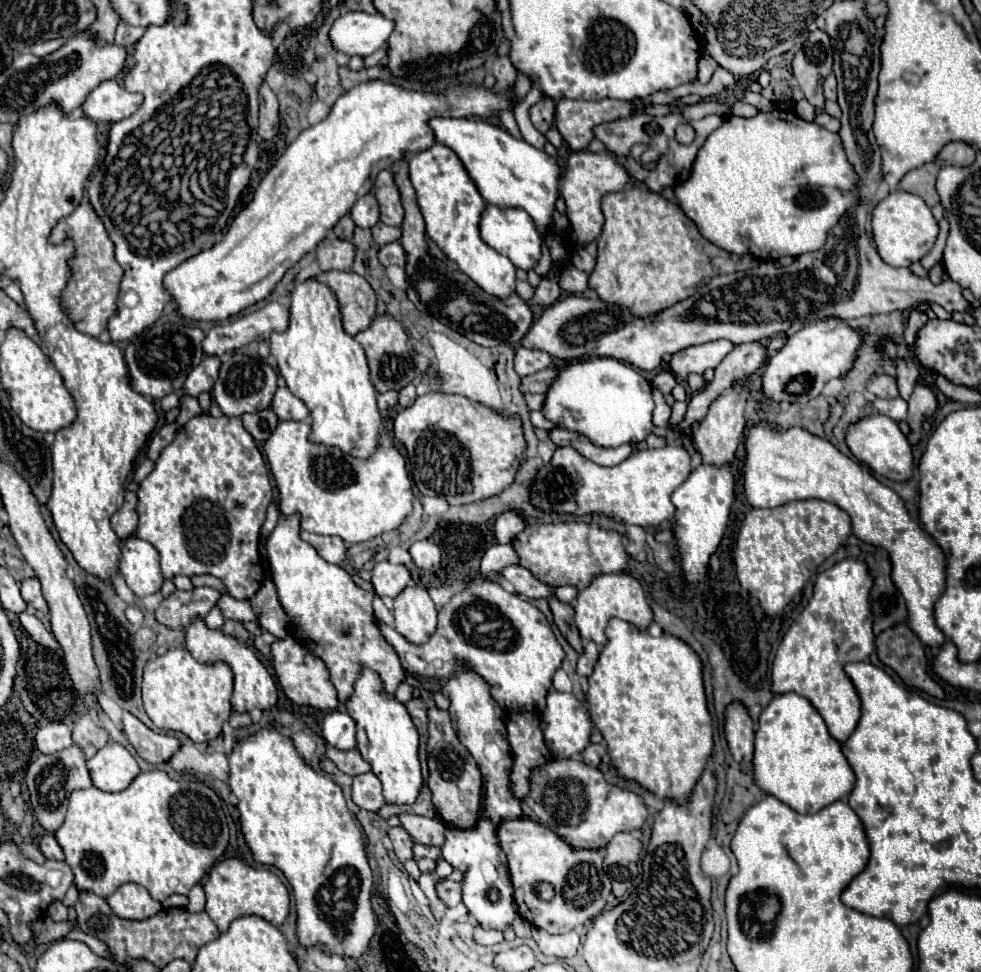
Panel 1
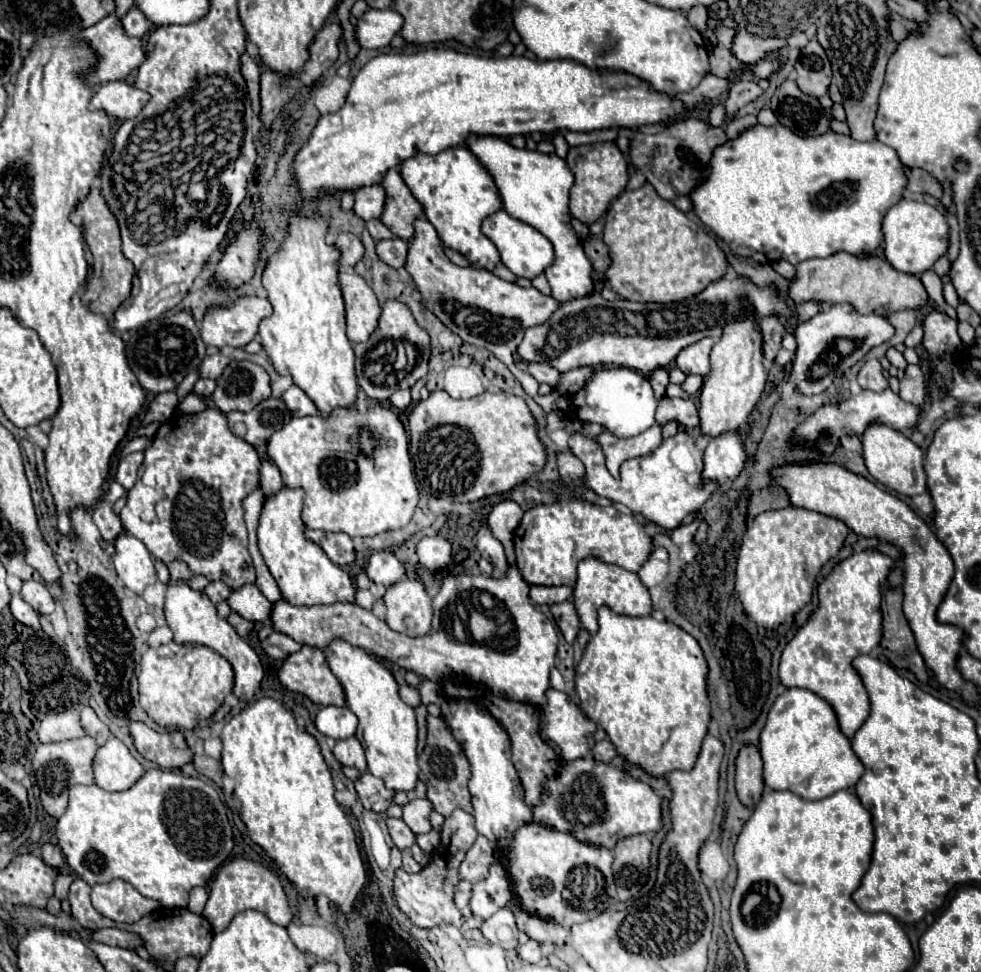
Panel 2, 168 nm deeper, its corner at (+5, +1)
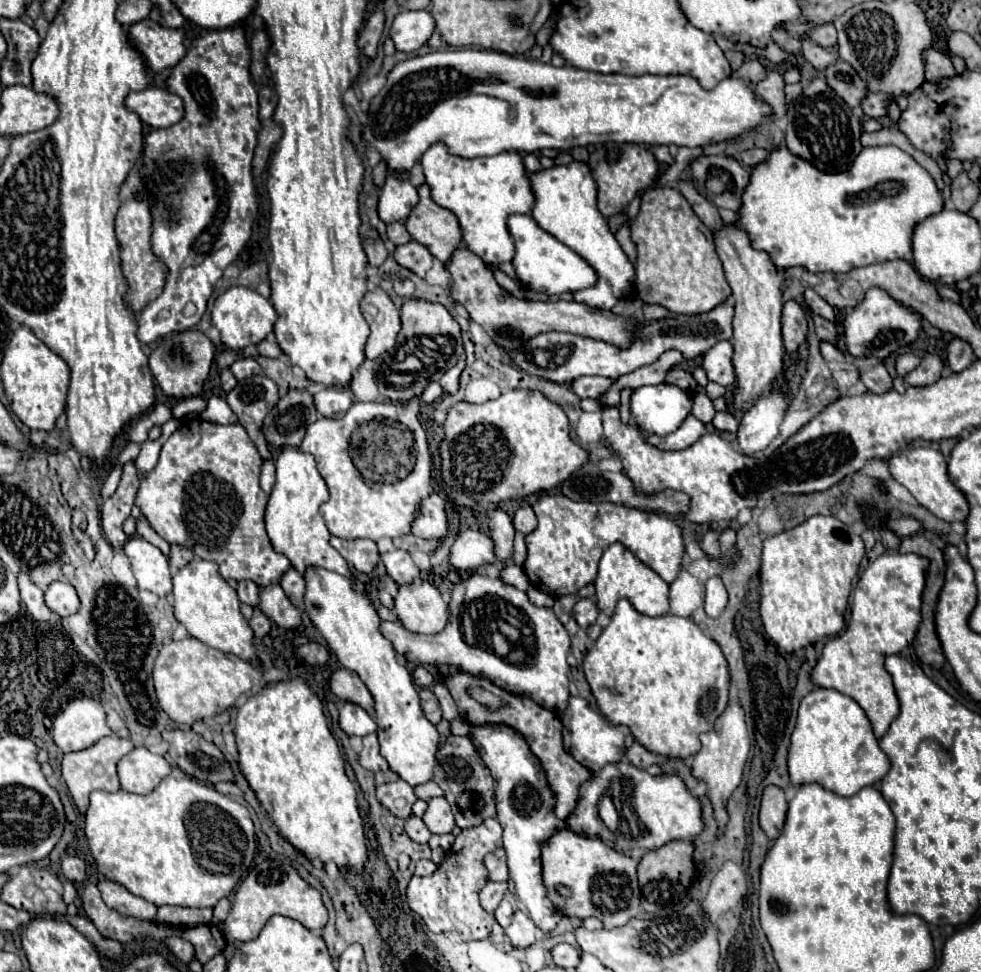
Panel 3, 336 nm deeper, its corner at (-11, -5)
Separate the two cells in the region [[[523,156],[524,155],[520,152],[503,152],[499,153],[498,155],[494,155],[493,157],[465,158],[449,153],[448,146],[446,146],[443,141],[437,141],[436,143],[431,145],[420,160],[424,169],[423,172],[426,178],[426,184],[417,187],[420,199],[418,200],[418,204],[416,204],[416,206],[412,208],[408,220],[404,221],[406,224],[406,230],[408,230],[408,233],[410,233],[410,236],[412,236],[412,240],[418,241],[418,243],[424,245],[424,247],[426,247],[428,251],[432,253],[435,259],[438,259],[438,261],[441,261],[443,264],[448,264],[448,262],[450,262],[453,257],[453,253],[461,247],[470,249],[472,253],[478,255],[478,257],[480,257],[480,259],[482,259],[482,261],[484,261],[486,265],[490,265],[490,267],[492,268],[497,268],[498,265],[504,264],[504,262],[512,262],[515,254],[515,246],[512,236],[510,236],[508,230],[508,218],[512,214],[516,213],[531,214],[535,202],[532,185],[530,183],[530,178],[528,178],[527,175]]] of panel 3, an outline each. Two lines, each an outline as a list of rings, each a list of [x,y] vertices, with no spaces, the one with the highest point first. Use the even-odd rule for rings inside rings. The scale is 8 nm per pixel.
[[[437,141],[420,160],[432,200],[456,215],[465,248],[492,268],[512,262],[515,254],[507,224],[509,216],[531,214],[534,207],[535,197],[523,156],[520,152],[503,152],[493,157],[459,157],[449,153],[443,141]]]
[[[428,184],[417,189],[420,199],[412,208],[408,220],[404,221],[406,230],[412,240],[424,245],[435,259],[448,264],[453,253],[465,247],[459,221],[452,211],[432,200]]]

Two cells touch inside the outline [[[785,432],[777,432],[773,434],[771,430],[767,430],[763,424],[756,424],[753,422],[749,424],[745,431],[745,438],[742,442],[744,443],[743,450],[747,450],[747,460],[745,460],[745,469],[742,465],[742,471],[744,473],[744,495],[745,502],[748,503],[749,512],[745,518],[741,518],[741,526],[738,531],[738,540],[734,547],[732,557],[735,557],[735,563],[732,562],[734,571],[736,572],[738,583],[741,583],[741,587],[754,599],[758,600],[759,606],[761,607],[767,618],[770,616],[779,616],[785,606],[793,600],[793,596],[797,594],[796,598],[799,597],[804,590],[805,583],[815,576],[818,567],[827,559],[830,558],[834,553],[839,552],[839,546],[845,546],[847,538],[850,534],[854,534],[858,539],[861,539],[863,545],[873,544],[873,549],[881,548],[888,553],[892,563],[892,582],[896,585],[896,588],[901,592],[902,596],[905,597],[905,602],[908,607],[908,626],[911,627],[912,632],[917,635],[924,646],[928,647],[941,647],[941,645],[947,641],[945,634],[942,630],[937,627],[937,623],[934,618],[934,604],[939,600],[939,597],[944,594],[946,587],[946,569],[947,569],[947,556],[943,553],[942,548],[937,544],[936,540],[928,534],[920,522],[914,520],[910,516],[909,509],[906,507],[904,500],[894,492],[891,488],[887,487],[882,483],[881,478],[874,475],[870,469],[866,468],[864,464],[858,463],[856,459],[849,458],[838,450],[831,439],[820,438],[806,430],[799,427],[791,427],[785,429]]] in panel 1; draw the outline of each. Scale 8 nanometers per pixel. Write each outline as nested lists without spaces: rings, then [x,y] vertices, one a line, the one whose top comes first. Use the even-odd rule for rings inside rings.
[[[753,422],[749,424],[745,431],[745,438],[743,438],[742,442],[744,443],[743,450],[747,450],[747,460],[745,460],[745,469],[742,465],[742,471],[744,473],[744,495],[745,502],[748,503],[749,508],[777,508],[778,506],[784,506],[784,504],[789,504],[789,502],[801,501],[801,500],[824,500],[824,502],[832,502],[833,504],[837,504],[839,508],[842,508],[849,514],[852,522],[852,534],[854,534],[858,539],[861,539],[863,545],[873,544],[873,549],[881,548],[884,549],[888,553],[888,557],[890,557],[892,563],[892,582],[896,585],[896,588],[901,592],[902,596],[905,597],[905,602],[908,607],[908,626],[911,627],[912,632],[917,635],[917,637],[921,640],[924,646],[928,647],[941,647],[941,645],[947,641],[945,634],[943,634],[942,630],[937,627],[937,623],[934,618],[934,604],[939,600],[939,597],[944,594],[946,587],[946,569],[947,569],[947,556],[943,553],[942,548],[940,548],[939,544],[937,544],[936,540],[928,534],[924,527],[920,524],[920,522],[914,520],[910,516],[909,509],[906,507],[904,500],[894,492],[891,488],[887,487],[882,483],[881,478],[874,475],[870,469],[866,468],[864,464],[858,463],[856,459],[849,458],[842,452],[838,450],[831,439],[820,438],[806,430],[803,430],[799,427],[791,427],[789,429],[785,429],[785,432],[777,432],[777,434],[773,434],[771,430],[767,430],[763,424],[756,424]]]
[[[810,499],[810,500],[801,500],[795,502],[789,502],[789,504],[784,504],[784,506],[778,506],[777,508],[749,508],[747,509],[747,516],[741,518],[741,526],[738,531],[738,540],[734,547],[734,552],[732,557],[735,557],[735,563],[732,562],[734,571],[736,572],[738,583],[741,583],[741,587],[754,599],[758,600],[759,606],[761,607],[764,614],[767,615],[767,618],[770,619],[770,616],[779,616],[785,606],[793,600],[793,596],[797,594],[796,598],[799,597],[804,590],[805,583],[815,576],[818,567],[827,559],[830,558],[834,553],[839,552],[839,546],[845,546],[847,538],[852,533],[852,522],[849,514],[845,512],[842,508],[839,508],[837,504],[832,502],[824,502],[824,500]]]

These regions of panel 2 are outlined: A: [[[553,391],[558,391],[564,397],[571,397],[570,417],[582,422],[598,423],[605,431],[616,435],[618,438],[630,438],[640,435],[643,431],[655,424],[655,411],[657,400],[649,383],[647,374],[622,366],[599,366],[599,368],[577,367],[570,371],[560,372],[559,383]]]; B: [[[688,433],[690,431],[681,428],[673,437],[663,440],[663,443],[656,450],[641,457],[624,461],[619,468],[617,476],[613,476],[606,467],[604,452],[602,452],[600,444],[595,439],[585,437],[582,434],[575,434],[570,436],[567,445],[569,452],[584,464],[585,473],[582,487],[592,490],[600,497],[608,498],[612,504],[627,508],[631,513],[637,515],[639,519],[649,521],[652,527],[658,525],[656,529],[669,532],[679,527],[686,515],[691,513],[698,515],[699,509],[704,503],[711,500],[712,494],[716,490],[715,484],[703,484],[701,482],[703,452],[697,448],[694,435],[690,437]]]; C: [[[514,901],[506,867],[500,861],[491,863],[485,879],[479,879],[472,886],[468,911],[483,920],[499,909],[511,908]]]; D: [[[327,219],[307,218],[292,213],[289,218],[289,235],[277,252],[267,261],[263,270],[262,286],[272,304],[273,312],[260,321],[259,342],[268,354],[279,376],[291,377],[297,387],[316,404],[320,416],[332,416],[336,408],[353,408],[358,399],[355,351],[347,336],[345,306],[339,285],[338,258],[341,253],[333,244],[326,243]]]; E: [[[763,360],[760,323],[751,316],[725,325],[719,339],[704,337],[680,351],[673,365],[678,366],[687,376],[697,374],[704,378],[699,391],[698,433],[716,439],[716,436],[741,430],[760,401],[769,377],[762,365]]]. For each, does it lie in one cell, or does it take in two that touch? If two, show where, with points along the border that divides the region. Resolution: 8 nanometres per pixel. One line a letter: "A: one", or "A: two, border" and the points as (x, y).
A: two, border (593, 368), (591, 375), (583, 385), (570, 396)
B: one
C: one
D: one
E: two, border (716, 339), (710, 352), (711, 371), (704, 378)

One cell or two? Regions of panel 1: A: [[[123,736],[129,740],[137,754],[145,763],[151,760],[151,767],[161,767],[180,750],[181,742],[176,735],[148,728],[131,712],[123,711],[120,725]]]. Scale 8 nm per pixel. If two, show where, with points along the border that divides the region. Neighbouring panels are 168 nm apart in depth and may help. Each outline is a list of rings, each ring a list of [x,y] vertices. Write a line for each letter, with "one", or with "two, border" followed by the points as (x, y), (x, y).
A: one

